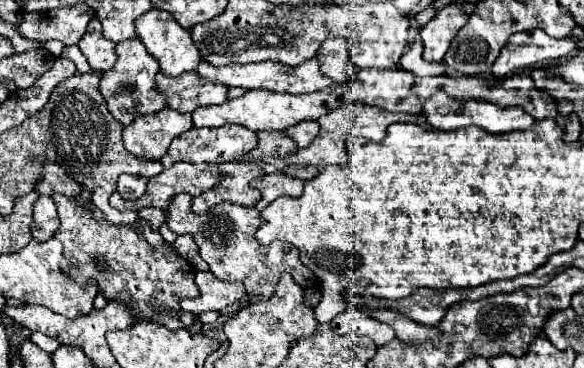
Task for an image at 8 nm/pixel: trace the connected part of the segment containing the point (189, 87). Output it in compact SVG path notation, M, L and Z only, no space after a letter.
M158 72L156 88L168 98L168 106L178 112L192 112L198 106L224 104L228 100L226 84L208 82L196 72L186 72L176 78Z

